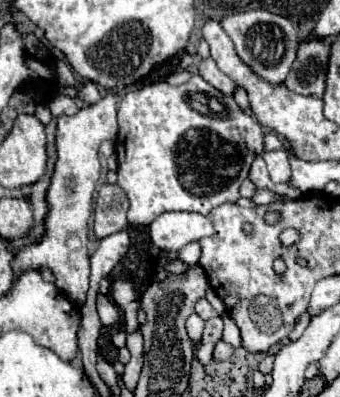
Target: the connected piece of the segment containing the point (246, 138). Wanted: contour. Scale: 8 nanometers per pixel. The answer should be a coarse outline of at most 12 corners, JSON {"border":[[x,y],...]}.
{"border":[[200,75],[118,101],[130,225],[240,197],[260,123]]}

